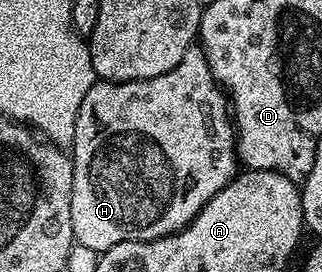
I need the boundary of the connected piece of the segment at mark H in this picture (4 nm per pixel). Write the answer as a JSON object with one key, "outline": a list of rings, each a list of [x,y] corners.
{"outline":[[[198,47],[190,48],[184,55],[184,59],[180,59],[180,63],[172,71],[168,71],[164,75],[156,75],[152,79],[143,81],[95,80],[88,95],[84,95],[82,112],[76,119],[72,149],[74,182],[72,183],[72,207],[70,210],[72,211],[74,240],[79,246],[95,249],[95,254],[98,255],[125,241],[155,241],[161,237],[171,237],[173,233],[179,233],[229,181],[234,180],[240,169],[236,148],[236,130],[232,120],[232,106],[222,86],[214,80],[205,52]]]}

